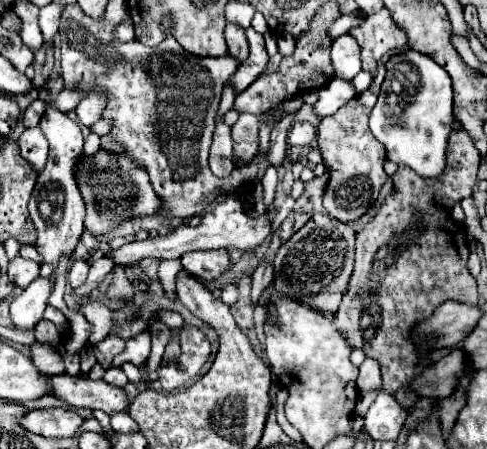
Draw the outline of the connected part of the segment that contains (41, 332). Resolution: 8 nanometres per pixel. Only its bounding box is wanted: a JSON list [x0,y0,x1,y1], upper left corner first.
[35,320,61,347]

